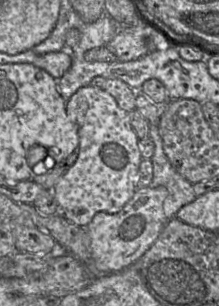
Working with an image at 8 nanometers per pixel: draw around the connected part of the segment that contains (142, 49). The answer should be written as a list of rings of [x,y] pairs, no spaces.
[[[139,21],[136,26],[128,26],[118,33],[105,47],[117,57],[119,62],[137,60],[149,53],[149,37],[155,31],[167,42],[155,26]]]

